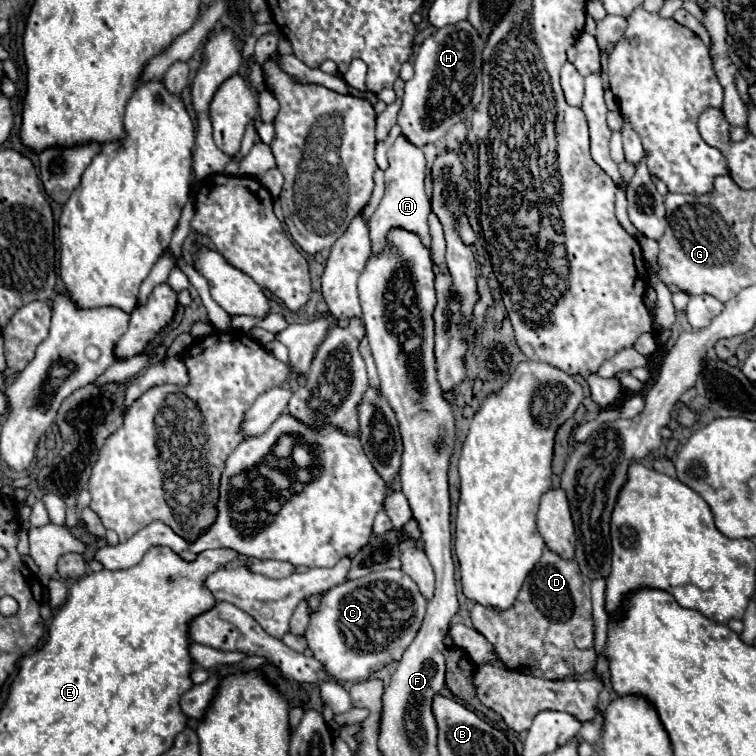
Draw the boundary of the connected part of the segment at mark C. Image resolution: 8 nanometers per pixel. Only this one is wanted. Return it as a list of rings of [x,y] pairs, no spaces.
[[[382,569],[328,589],[320,613],[310,617],[304,637],[314,657],[334,679],[356,681],[398,661],[416,637],[424,613],[426,599],[418,585],[402,569]]]

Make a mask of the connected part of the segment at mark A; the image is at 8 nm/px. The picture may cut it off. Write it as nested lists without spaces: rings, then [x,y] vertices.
[[[400,135],[394,145],[388,149],[388,163],[390,167],[386,169],[386,193],[384,193],[384,199],[380,201],[376,213],[372,215],[368,227],[370,227],[370,239],[372,239],[372,253],[374,255],[380,255],[386,247],[388,247],[388,233],[392,229],[406,229],[414,235],[420,237],[422,245],[426,249],[432,249],[432,237],[430,237],[430,229],[428,229],[428,215],[430,215],[430,201],[428,201],[428,195],[426,195],[426,189],[424,189],[424,177],[426,177],[426,159],[424,159],[424,153],[422,149],[416,149],[414,145],[408,145],[408,141],[404,141],[404,135]]]

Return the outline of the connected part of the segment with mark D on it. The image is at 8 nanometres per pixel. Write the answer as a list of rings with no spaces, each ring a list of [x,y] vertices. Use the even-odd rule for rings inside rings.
[[[544,549],[512,609],[494,611],[476,603],[470,617],[474,629],[492,643],[494,655],[506,669],[546,681],[578,677],[596,669],[590,579],[580,573],[576,559],[568,561]]]

